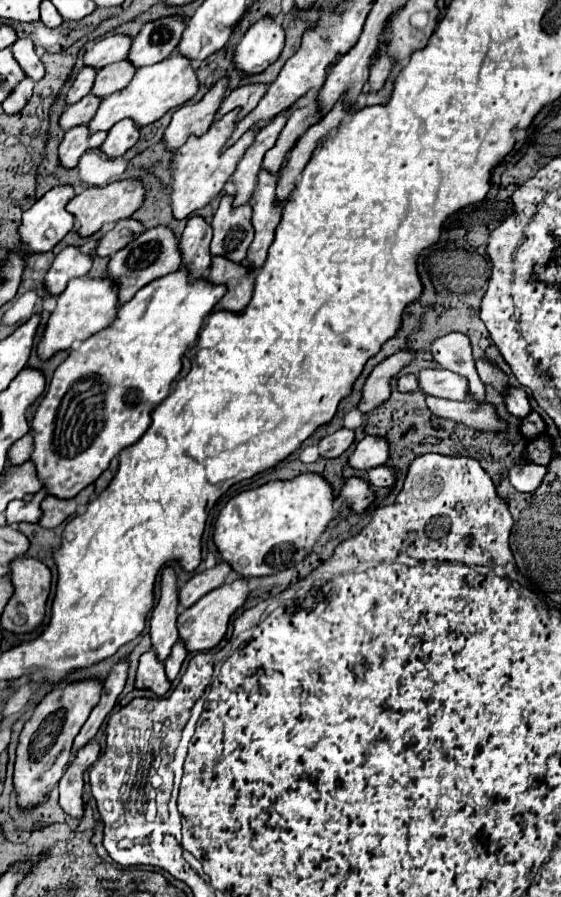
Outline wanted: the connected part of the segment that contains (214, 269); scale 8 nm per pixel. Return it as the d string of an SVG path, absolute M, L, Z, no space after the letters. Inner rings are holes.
M213 257L209 279L213 283L227 283L227 295L217 303L217 309L241 311L249 305L253 287L255 287L255 271L251 271L245 263L229 261L227 257Z

